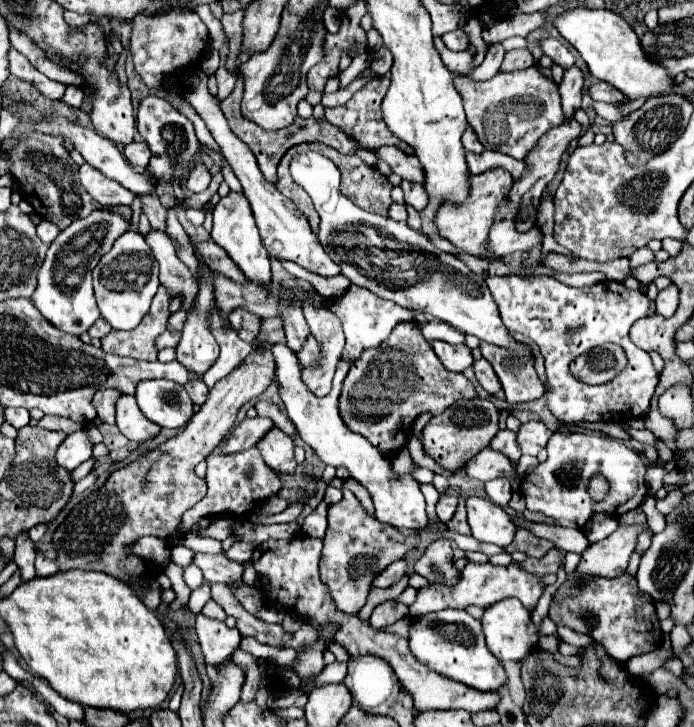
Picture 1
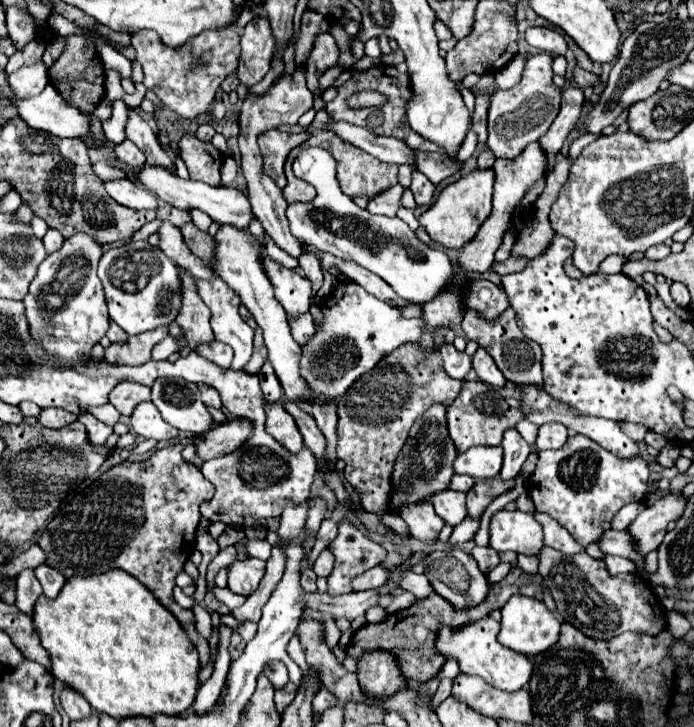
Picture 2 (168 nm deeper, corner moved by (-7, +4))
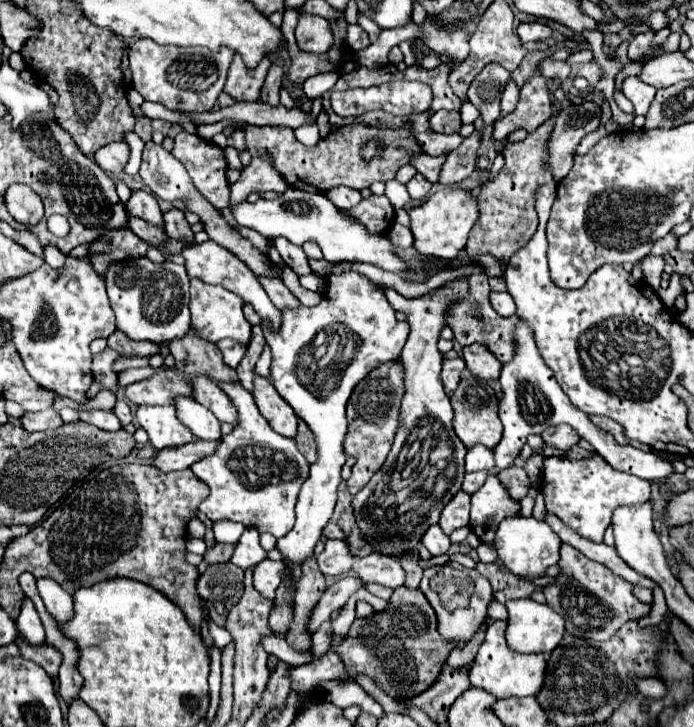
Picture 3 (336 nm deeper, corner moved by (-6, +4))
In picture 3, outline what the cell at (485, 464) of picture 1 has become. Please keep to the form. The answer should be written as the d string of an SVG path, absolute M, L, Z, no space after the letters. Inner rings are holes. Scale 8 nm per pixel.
M471 446L467 448L467 456L465 456L465 470L467 472L477 472L477 470L493 470L495 468L495 458L493 458L493 450L489 450L487 446Z

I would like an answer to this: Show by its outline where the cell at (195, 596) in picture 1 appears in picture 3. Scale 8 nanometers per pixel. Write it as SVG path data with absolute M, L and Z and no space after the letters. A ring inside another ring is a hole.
M219 520L213 524L215 540L217 542L237 542L239 536L243 534L243 524L235 524L231 520Z

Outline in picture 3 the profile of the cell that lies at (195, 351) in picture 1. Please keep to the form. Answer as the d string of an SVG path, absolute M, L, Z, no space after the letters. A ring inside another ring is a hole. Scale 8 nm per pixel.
M219 340L217 346L223 352L225 364L229 364L231 368L237 368L237 364L241 362L241 358L247 352L247 348L239 348L239 344L235 344L235 340Z

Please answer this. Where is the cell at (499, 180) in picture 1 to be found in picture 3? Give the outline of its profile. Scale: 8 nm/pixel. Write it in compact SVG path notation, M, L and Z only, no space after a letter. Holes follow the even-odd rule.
M461 188L437 190L427 202L409 210L411 232L415 236L413 246L417 248L419 254L453 260L465 248L469 230L473 228L477 216L479 216L477 204L475 204L475 200L471 200L471 194L467 190L461 190Z

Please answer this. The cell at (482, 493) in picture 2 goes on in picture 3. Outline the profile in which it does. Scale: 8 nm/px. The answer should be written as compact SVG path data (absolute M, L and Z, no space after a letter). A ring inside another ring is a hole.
M511 466L511 468L505 468L497 474L501 478L501 482L507 486L509 494L515 498L515 500L521 500L529 488L531 488L531 482L527 478L527 472L519 466Z

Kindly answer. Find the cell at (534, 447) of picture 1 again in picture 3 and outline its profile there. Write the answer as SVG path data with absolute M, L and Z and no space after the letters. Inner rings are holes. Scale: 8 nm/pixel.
M549 426L543 434L543 440L547 446L555 446L555 448L561 448L561 450L569 450L571 446L575 446L581 436L571 428L571 426Z

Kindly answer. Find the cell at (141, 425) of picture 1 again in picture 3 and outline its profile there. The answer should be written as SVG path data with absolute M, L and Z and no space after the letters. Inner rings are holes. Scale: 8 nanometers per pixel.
M143 404L135 412L135 418L147 430L149 442L155 450L161 450L165 446L183 446L193 440L191 430L175 416L173 406Z

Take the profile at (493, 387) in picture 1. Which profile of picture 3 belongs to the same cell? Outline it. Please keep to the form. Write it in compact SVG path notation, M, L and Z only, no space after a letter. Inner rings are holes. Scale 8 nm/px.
M471 344L463 348L463 360L473 376L485 378L485 380L497 380L501 372L501 362L491 354L485 344Z

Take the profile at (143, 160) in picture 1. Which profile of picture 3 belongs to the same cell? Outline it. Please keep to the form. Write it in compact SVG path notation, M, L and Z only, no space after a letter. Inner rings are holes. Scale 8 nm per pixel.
M111 142L99 148L99 152L95 152L93 158L97 166L107 174L119 174L129 160L129 146L125 142Z

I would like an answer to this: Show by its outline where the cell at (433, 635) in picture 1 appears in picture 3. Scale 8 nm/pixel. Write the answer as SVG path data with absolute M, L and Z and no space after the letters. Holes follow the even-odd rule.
M493 620L489 624L485 642L481 644L473 660L473 668L469 672L471 684L491 692L497 698L537 696L539 688L543 688L543 672L547 670L547 654L519 654L511 650L505 640L505 628L507 628L507 622Z

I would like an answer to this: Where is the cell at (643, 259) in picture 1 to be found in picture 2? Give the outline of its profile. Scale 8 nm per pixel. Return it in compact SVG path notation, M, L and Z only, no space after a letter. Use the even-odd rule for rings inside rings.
M665 244L654 245L650 247L644 254L648 259L661 260L670 254L670 248Z

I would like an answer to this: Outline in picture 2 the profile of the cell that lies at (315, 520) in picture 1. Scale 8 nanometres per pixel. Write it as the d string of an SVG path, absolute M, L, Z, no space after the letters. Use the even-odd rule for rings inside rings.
M326 518L322 524L320 524L320 530L318 530L318 538L316 538L316 544L314 544L314 548L312 548L312 554L310 554L310 558L314 560L334 538L336 538L336 534L338 534L338 528L336 528L336 522L334 520L330 520L330 518Z

